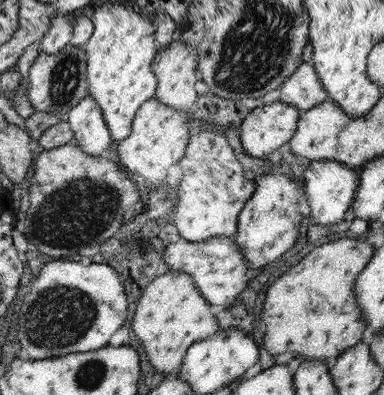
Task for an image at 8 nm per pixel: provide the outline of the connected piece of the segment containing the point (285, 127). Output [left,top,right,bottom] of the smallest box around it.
[240,100,299,158]

